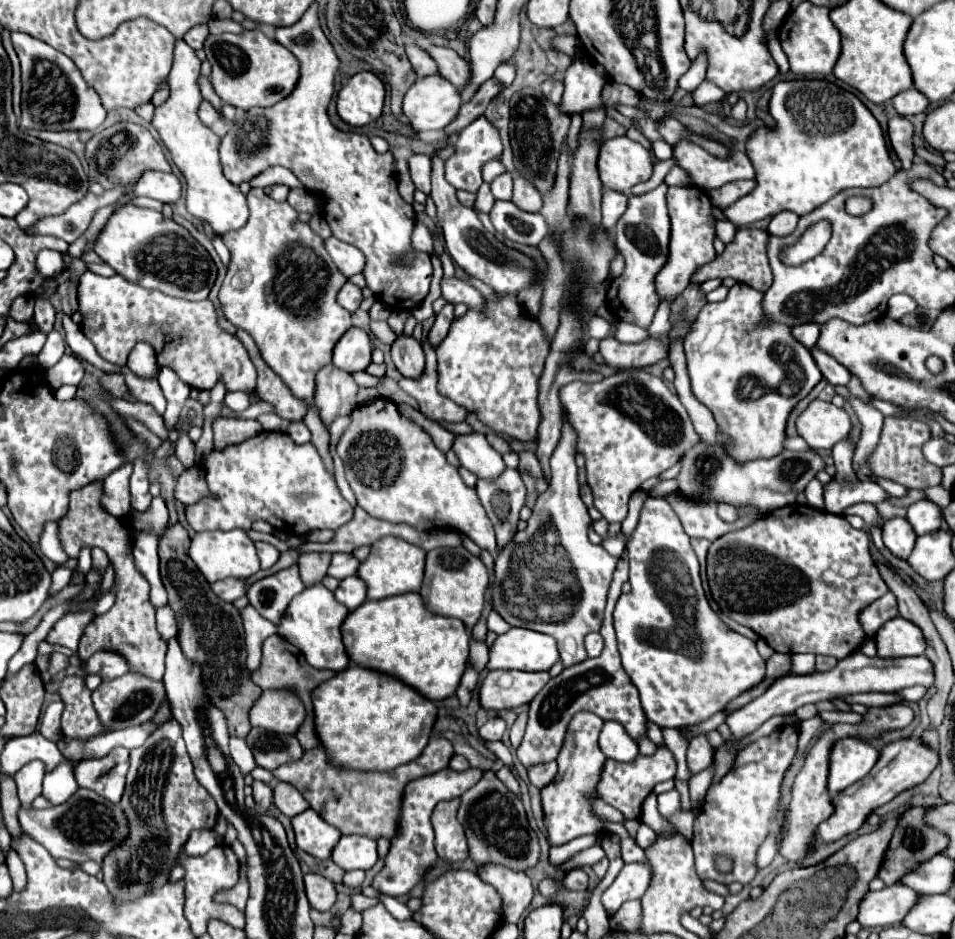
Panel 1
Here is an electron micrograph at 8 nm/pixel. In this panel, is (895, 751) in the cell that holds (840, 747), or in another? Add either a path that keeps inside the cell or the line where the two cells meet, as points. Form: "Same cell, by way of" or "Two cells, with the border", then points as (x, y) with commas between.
Two cells, with the border (838, 794), (859, 782), (862, 778), (865, 778), (872, 771), (872, 768), (874, 768), (878, 761), (879, 751)

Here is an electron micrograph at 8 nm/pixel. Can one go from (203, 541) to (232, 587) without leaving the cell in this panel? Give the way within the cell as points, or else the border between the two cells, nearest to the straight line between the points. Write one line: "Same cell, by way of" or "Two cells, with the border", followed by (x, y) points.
Two cells, with the border (211, 585), (214, 582), (219, 582), (220, 580), (225, 580), (226, 578), (247, 579)

